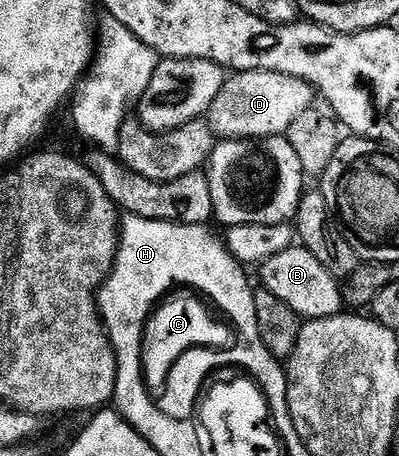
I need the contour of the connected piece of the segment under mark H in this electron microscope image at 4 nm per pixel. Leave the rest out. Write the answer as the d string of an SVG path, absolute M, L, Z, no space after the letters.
M129 216L120 223L117 257L108 278L96 291L95 301L106 331L117 330L121 338L129 328L135 336L135 326L141 325L139 332L145 332L149 314L157 306L165 306L165 288L179 286L179 282L203 284L211 294L219 288L219 302L227 306L231 294L239 296L241 290L251 289L251 282L245 279L243 271L242 264L205 226L181 226L177 222Z

